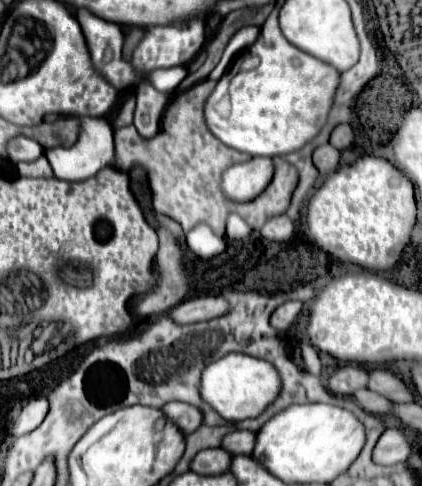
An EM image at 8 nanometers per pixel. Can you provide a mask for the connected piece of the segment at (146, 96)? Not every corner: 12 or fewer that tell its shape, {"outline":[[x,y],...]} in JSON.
{"outline":[[148,82],[136,88],[134,126],[142,138],[160,128],[170,94]]}

